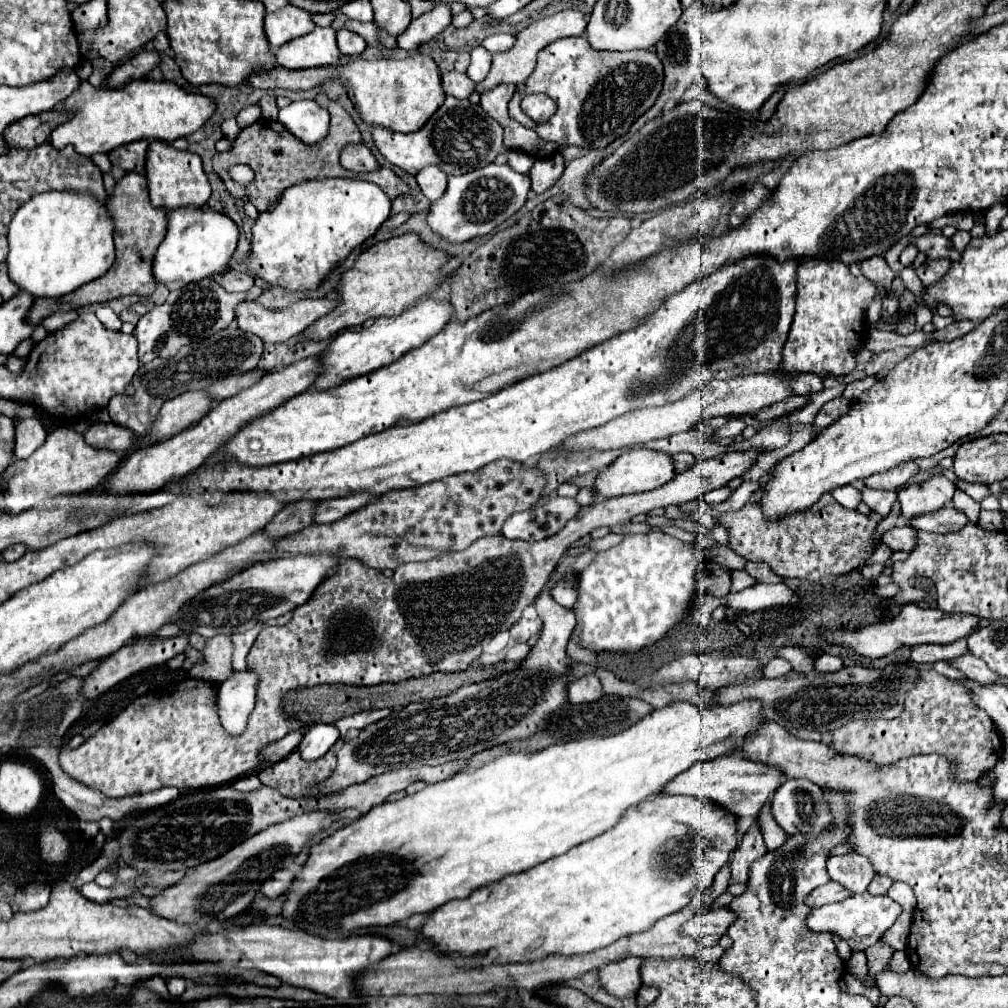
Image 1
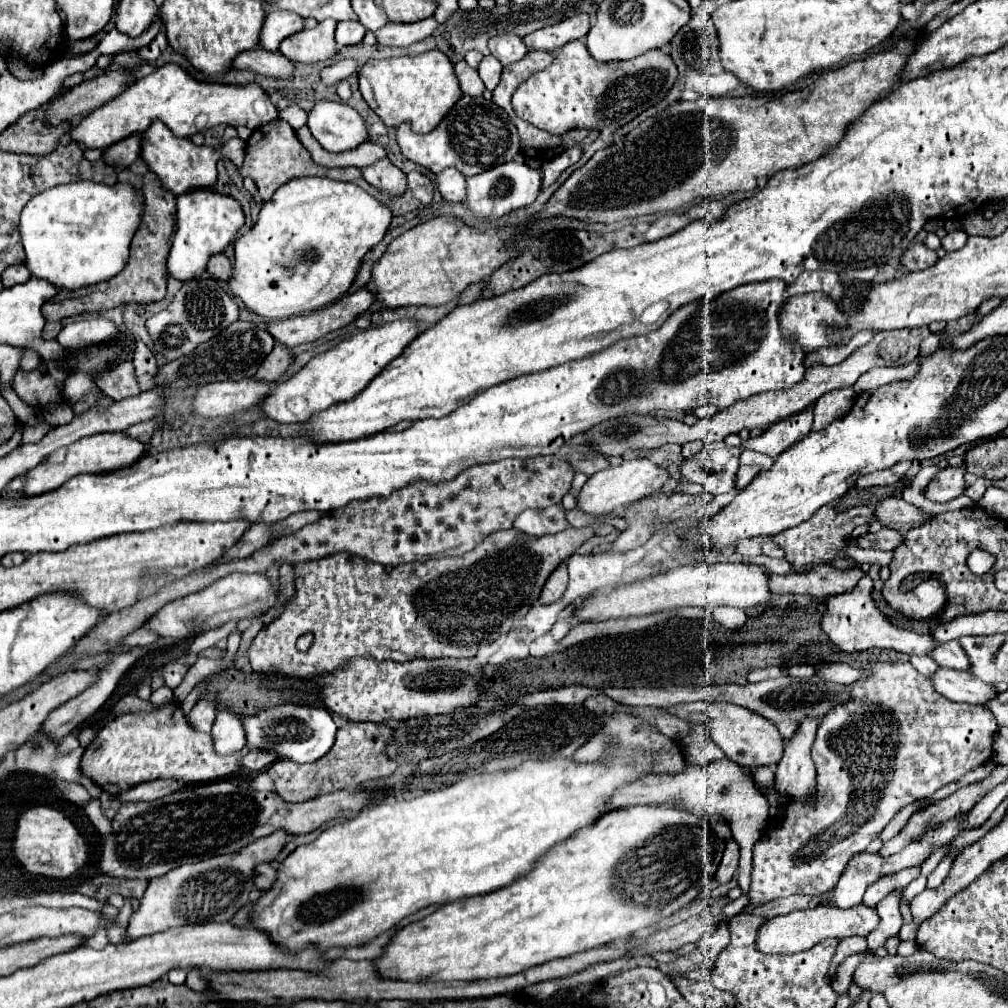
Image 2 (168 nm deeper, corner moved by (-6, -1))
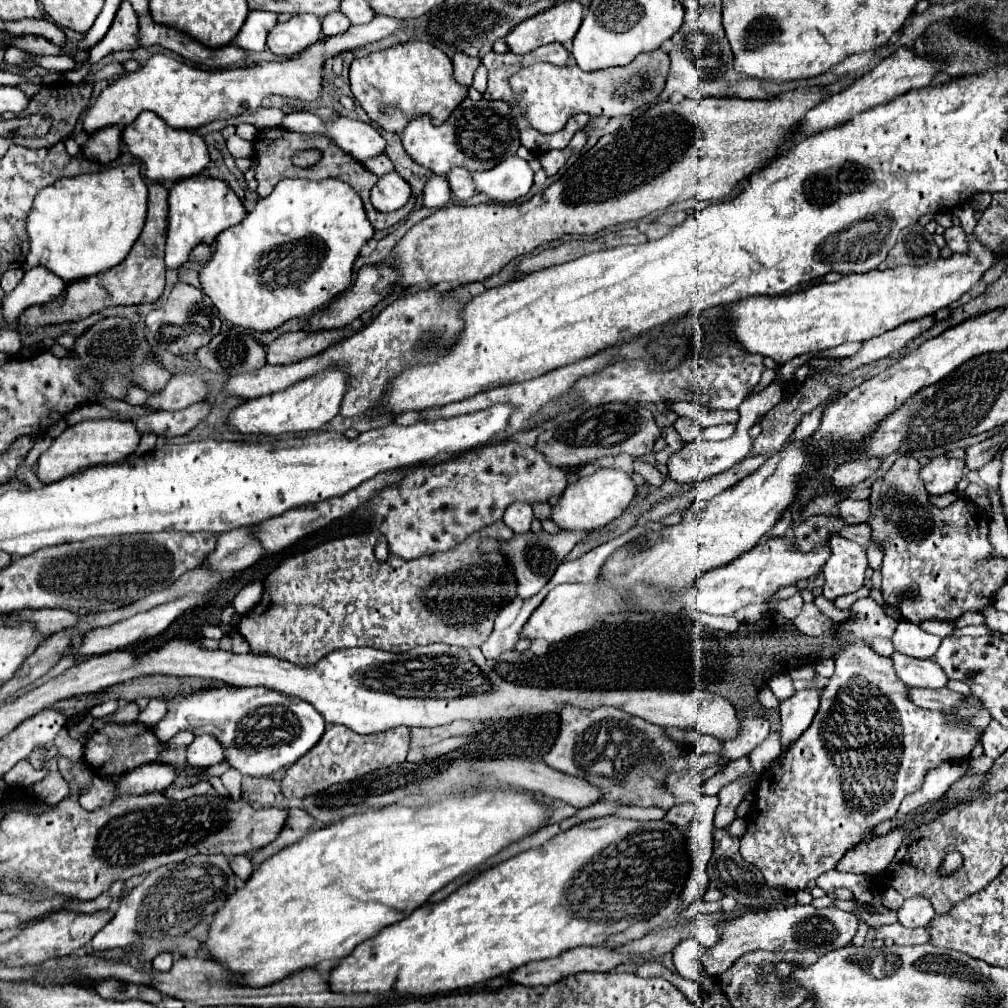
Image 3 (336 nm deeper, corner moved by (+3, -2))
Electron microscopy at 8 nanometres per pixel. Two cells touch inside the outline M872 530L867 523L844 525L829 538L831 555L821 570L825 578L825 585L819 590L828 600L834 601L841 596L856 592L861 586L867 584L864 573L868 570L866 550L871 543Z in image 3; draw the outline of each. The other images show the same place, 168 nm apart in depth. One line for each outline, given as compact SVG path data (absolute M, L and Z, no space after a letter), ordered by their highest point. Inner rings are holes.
M867 523L844 525L836 533L864 547L868 547L871 543L872 530Z
M833 534L828 541L831 555L821 570L825 585L819 590L828 600L856 592L867 584L864 573L868 570L867 547L854 543L840 534Z

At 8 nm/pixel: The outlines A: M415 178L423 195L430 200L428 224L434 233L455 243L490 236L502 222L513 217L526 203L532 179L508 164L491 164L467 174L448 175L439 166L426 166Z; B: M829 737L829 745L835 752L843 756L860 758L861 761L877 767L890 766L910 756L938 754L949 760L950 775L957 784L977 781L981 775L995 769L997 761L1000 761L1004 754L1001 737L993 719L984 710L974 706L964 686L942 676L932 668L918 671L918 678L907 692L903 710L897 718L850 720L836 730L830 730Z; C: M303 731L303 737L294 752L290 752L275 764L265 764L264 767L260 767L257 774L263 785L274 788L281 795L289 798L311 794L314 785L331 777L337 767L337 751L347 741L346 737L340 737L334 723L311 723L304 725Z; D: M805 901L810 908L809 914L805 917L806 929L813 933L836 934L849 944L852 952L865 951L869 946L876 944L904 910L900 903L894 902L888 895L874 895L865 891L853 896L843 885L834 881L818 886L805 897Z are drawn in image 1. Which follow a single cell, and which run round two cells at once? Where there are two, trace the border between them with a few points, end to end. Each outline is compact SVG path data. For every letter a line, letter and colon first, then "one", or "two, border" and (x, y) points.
A: two, border (448, 175), (444, 194), (431, 203)
B: one
C: two, border (340, 737), (323, 756), (314, 760), (304, 759), (296, 748)
D: two, border (849, 894), (842, 900), (824, 903), (810, 909)

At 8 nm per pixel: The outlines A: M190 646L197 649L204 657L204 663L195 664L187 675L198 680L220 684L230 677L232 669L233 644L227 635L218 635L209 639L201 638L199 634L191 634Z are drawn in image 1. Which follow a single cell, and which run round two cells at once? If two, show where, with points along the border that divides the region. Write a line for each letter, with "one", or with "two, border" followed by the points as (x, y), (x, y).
A: one

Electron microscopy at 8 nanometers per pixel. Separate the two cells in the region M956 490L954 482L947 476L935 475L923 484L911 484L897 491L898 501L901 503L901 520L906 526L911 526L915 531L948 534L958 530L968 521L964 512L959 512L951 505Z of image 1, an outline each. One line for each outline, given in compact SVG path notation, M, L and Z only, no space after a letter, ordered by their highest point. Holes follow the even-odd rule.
M935 475L923 484L911 484L899 489L897 497L901 503L901 520L910 520L951 504L955 490L954 482L944 475Z
M948 504L939 510L934 510L934 512L920 514L910 518L910 520L904 520L904 523L917 532L948 534L950 531L958 530L958 527L962 527L967 521L964 512L959 512L953 505Z

